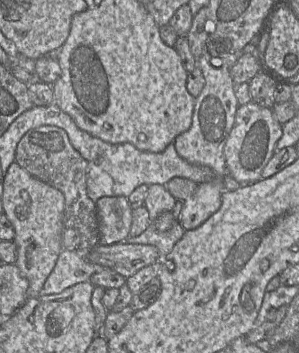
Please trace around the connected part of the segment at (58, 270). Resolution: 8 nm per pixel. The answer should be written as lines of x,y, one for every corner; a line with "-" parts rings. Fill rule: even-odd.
63,248
55,267
43,285
41,295
58,294
75,284
90,281
91,276
96,272
111,270
87,260
90,250

